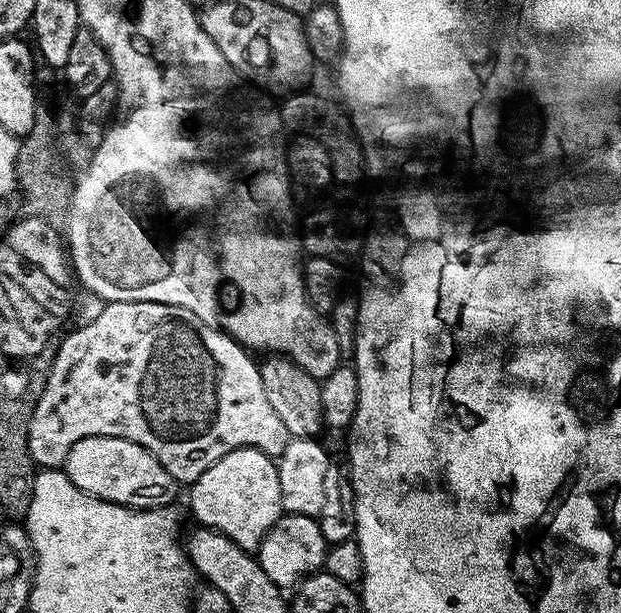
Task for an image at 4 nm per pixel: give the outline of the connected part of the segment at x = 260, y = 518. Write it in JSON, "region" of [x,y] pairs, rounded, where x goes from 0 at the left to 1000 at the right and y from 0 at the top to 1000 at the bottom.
{"region":[[[403,728],[366,737],[327,777],[303,794],[304,825],[322,856],[333,865],[351,865],[359,874],[378,881],[385,894],[414,899],[420,884],[452,847],[452,804],[446,755],[424,737]]]}

